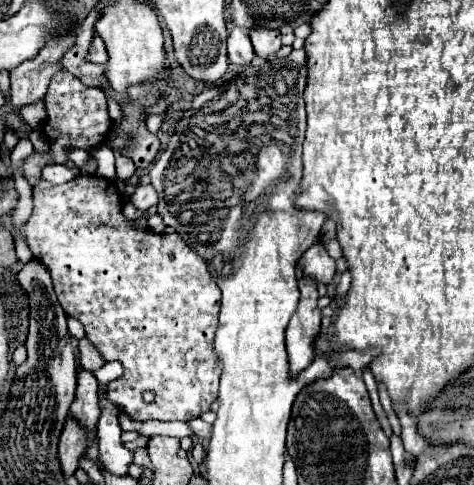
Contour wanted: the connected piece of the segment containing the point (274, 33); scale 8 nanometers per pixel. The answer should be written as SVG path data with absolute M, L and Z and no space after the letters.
M266 28L250 30L250 40L252 40L256 56L260 56L260 58L270 58L282 46L278 30L266 30Z

